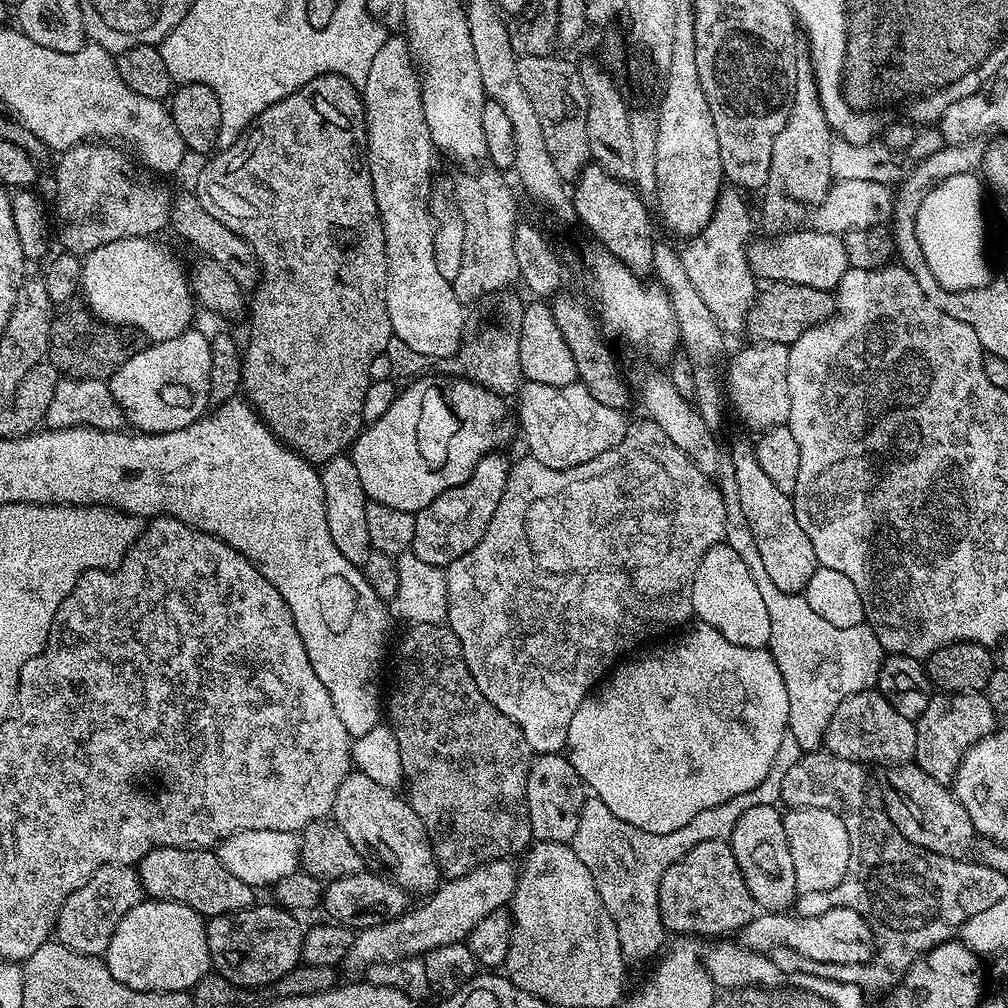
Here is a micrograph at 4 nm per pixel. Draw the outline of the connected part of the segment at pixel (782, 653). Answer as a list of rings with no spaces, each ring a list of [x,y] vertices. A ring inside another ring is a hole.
[[[756,568],[756,572],[750,572],[750,578],[754,578],[758,591],[762,593],[762,602],[766,602],[766,611],[770,614],[767,650],[772,653],[778,671],[782,674],[786,698],[790,698],[787,732],[794,734],[801,753],[817,751],[823,745],[830,718],[834,718],[834,710],[838,710],[838,706],[842,706],[846,698],[876,688],[876,679],[886,655],[884,647],[880,645],[874,630],[869,628],[867,623],[863,622],[849,629],[834,626],[814,612],[804,594],[778,590],[778,586],[774,586],[774,581],[766,574],[766,568]]]

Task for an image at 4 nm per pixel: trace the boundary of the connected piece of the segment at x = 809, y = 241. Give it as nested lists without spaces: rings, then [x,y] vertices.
[[[789,230],[775,238],[764,238],[768,240],[753,239],[748,246],[748,261],[752,272],[764,282],[775,282],[785,280],[791,284],[802,286],[814,286],[814,290],[826,290],[832,292],[842,282],[842,274],[846,274],[849,268],[848,255],[844,245],[843,235],[835,236],[829,232],[818,232],[815,230]]]

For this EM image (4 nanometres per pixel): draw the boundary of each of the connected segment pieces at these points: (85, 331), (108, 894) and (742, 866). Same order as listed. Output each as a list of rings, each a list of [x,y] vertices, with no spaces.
[[[65,307],[61,311],[65,312],[61,316],[59,313],[52,321],[47,359],[55,364],[65,377],[74,380],[103,380],[107,382],[128,361],[130,348],[124,345],[119,327],[101,323],[99,325],[101,334],[108,336],[108,356],[96,352],[97,321],[83,307],[80,307],[81,309],[72,307]]]
[[[107,864],[91,875],[85,886],[70,894],[60,908],[56,938],[72,952],[100,956],[108,951],[110,938],[119,922],[134,906],[143,900],[143,888],[139,873],[125,864]]]
[[[754,806],[746,810],[746,814],[738,818],[738,826],[734,826],[730,843],[738,870],[742,870],[742,878],[757,909],[787,913],[795,905],[798,893],[794,882],[794,858],[790,858],[781,809],[776,806]]]

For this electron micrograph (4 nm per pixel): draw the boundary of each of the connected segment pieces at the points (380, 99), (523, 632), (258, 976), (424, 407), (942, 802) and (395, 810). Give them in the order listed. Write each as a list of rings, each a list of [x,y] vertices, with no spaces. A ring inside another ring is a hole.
[[[389,35],[378,54],[374,54],[370,74],[366,74],[366,82],[362,86],[362,99],[364,120],[368,123],[366,155],[372,179],[372,193],[380,211],[386,242],[386,310],[393,337],[410,346],[410,350],[429,358],[453,356],[464,339],[466,311],[464,312],[465,305],[454,294],[451,279],[447,275],[444,277],[436,265],[436,236],[432,233],[432,212],[428,209],[428,195],[432,192],[432,171],[436,168],[438,149],[433,146],[430,130],[426,126],[426,114],[422,110],[420,97],[420,76],[403,35]]]
[[[524,380],[524,381],[523,381],[523,383],[521,383],[521,386],[520,386],[520,390],[519,390],[519,393],[518,393],[518,401],[519,401],[519,400],[520,400],[520,420],[519,420],[519,416],[518,416],[518,428],[519,428],[519,431],[520,431],[520,428],[521,428],[521,430],[522,430],[522,431],[524,431],[524,440],[525,440],[525,442],[526,442],[526,443],[528,443],[528,448],[529,448],[529,450],[530,450],[530,451],[532,451],[532,456],[524,456],[524,457],[522,457],[522,458],[521,458],[521,459],[520,459],[520,460],[518,460],[518,461],[516,461],[516,460],[514,460],[514,461],[513,461],[513,464],[512,464],[512,465],[511,465],[511,466],[510,466],[510,467],[509,467],[509,472],[508,472],[508,481],[507,481],[507,482],[506,482],[506,490],[505,490],[505,491],[504,491],[504,493],[503,493],[503,494],[502,494],[502,502],[498,502],[498,510],[494,510],[494,518],[490,518],[490,526],[486,526],[486,534],[482,534],[482,542],[478,542],[478,546],[474,546],[474,550],[470,550],[470,551],[469,551],[469,552],[467,552],[467,553],[466,553],[466,554],[462,554],[462,558],[458,558],[458,559],[457,559],[457,560],[456,560],[456,561],[455,561],[455,562],[453,562],[453,563],[452,563],[452,564],[449,564],[449,565],[448,565],[448,567],[447,567],[447,569],[446,569],[446,590],[447,590],[447,591],[448,591],[448,619],[447,619],[447,621],[446,621],[446,623],[447,623],[447,625],[448,625],[448,627],[450,627],[450,628],[452,628],[452,629],[453,629],[453,630],[454,630],[454,634],[455,634],[455,635],[456,635],[456,637],[457,637],[457,638],[458,638],[458,642],[462,642],[462,650],[463,650],[463,651],[464,651],[464,657],[465,657],[465,658],[466,658],[466,662],[467,662],[467,663],[468,663],[468,669],[469,669],[469,670],[470,670],[470,674],[471,674],[471,675],[472,675],[472,677],[473,677],[473,678],[474,678],[474,682],[475,682],[475,683],[476,683],[476,685],[477,685],[477,686],[478,686],[478,690],[482,690],[482,694],[483,694],[483,695],[484,695],[484,696],[485,696],[485,698],[486,698],[486,699],[488,699],[488,701],[489,701],[489,702],[490,702],[490,703],[492,703],[492,704],[493,704],[493,705],[494,705],[494,706],[495,706],[495,708],[497,708],[497,709],[498,709],[498,710],[502,710],[502,714],[506,714],[506,718],[510,718],[510,719],[511,719],[511,720],[512,720],[512,721],[513,721],[513,722],[514,722],[514,723],[515,723],[515,724],[517,724],[517,725],[518,725],[518,727],[519,727],[519,728],[520,728],[520,729],[522,729],[522,730],[523,730],[523,732],[524,732],[524,737],[525,737],[525,738],[526,738],[526,742],[527,742],[527,743],[528,743],[528,744],[529,744],[529,745],[530,745],[530,747],[531,747],[531,748],[532,748],[532,751],[533,751],[533,753],[536,753],[536,754],[543,754],[543,753],[546,753],[546,752],[558,752],[558,753],[563,753],[563,752],[564,752],[564,751],[565,751],[565,748],[566,748],[566,745],[567,745],[567,742],[568,742],[568,727],[569,727],[569,726],[570,726],[570,718],[574,718],[574,710],[578,710],[578,706],[582,706],[582,702],[583,702],[583,701],[584,701],[584,699],[585,699],[585,698],[587,698],[587,697],[588,697],[588,693],[589,693],[589,692],[591,692],[591,691],[592,691],[592,689],[593,689],[593,688],[595,688],[595,687],[597,687],[597,685],[599,685],[599,683],[600,683],[600,681],[601,681],[601,680],[603,680],[603,679],[604,679],[604,677],[605,677],[605,675],[606,675],[606,673],[607,673],[607,672],[608,672],[608,671],[609,671],[609,669],[611,669],[611,668],[612,668],[612,667],[613,667],[613,665],[615,665],[615,664],[616,664],[616,663],[617,663],[617,660],[618,660],[618,658],[620,658],[620,657],[623,657],[623,656],[624,656],[624,655],[625,655],[625,654],[628,654],[628,653],[624,653],[624,654],[623,654],[623,652],[628,652],[628,651],[630,651],[630,650],[631,650],[631,648],[636,648],[636,647],[637,647],[637,648],[636,648],[636,649],[639,649],[639,648],[640,648],[640,647],[641,647],[641,645],[640,645],[640,646],[639,646],[639,644],[640,644],[640,643],[642,643],[642,642],[643,642],[643,640],[648,640],[648,639],[650,639],[650,638],[651,638],[651,636],[660,636],[660,635],[661,635],[661,636],[660,636],[660,637],[663,637],[663,636],[664,636],[664,635],[665,635],[665,634],[668,634],[668,633],[664,633],[664,634],[663,634],[663,632],[668,632],[668,631],[670,631],[670,630],[671,630],[671,628],[676,628],[676,627],[677,627],[677,628],[676,628],[676,629],[679,629],[679,628],[680,628],[680,627],[681,627],[681,626],[684,626],[684,625],[687,625],[687,624],[688,624],[688,623],[689,623],[689,621],[688,621],[688,622],[687,622],[687,620],[688,620],[688,619],[689,619],[689,620],[690,620],[690,621],[691,621],[691,620],[692,620],[692,619],[693,619],[693,616],[694,616],[694,610],[693,610],[693,600],[692,600],[692,598],[693,598],[693,586],[694,586],[694,574],[698,574],[698,566],[699,566],[699,565],[700,565],[700,563],[701,563],[701,562],[702,562],[702,558],[703,558],[703,557],[704,557],[704,555],[705,555],[705,554],[706,554],[706,550],[710,550],[710,549],[711,549],[711,548],[713,548],[713,546],[715,546],[715,545],[716,545],[716,544],[719,544],[719,543],[721,543],[721,541],[723,541],[723,540],[724,540],[724,531],[725,531],[725,530],[726,530],[726,506],[724,506],[724,505],[723,505],[723,496],[722,496],[722,494],[721,494],[721,493],[720,493],[720,489],[719,489],[719,487],[717,487],[717,485],[716,485],[716,484],[715,484],[715,483],[714,483],[714,480],[713,480],[713,477],[712,477],[712,476],[711,476],[711,475],[709,475],[709,473],[706,473],[706,472],[703,472],[703,470],[702,470],[702,469],[701,469],[701,468],[700,468],[700,467],[699,467],[699,466],[698,466],[698,465],[696,465],[696,464],[695,464],[695,462],[693,462],[693,460],[691,460],[691,459],[690,459],[690,458],[689,458],[689,456],[687,456],[687,455],[686,455],[686,454],[684,454],[684,453],[683,453],[683,452],[682,452],[682,450],[680,450],[680,449],[678,449],[678,448],[677,448],[677,447],[676,447],[676,444],[675,444],[675,443],[674,443],[674,442],[672,442],[672,441],[671,441],[671,440],[670,440],[670,437],[669,437],[669,435],[667,435],[667,434],[666,434],[666,433],[665,433],[665,431],[663,431],[663,430],[662,430],[662,426],[658,426],[658,425],[657,425],[657,424],[656,424],[656,423],[655,423],[655,422],[654,422],[654,421],[652,421],[652,420],[651,420],[651,419],[650,419],[650,418],[643,418],[643,419],[644,419],[644,420],[640,420],[640,421],[638,421],[638,422],[637,422],[637,424],[632,424],[632,425],[630,425],[630,426],[629,426],[629,428],[628,428],[628,420],[627,420],[627,418],[626,418],[626,417],[624,417],[624,415],[625,415],[625,413],[624,413],[624,412],[623,412],[623,411],[621,411],[621,409],[619,409],[619,408],[611,408],[611,407],[610,407],[610,406],[605,406],[605,405],[604,405],[604,404],[603,404],[603,403],[602,403],[602,402],[598,402],[598,398],[594,398],[594,394],[590,394],[590,390],[589,390],[589,389],[588,389],[588,387],[586,387],[586,386],[585,386],[585,385],[584,385],[584,384],[581,384],[581,383],[579,383],[579,382],[577,382],[577,383],[575,383],[575,384],[571,384],[571,385],[570,385],[570,386],[546,386],[546,385],[545,385],[545,383],[543,383],[543,382],[530,382],[530,381],[529,381],[529,380]],[[580,508],[608,508],[608,512],[595,512],[595,513],[594,513],[594,512],[588,512],[588,516],[580,516]],[[522,554],[524,554],[524,556],[528,556],[528,562],[526,562],[526,564],[528,564],[528,568],[540,568],[540,570],[522,570]]]
[[[257,903],[241,912],[213,916],[206,924],[206,942],[212,959],[211,971],[234,982],[239,988],[262,988],[282,974],[290,974],[302,963],[305,929],[295,915],[275,903]]]
[[[443,374],[444,376],[428,376],[421,375],[419,378],[413,379],[408,389],[401,391],[394,398],[394,402],[390,406],[390,410],[386,410],[386,414],[382,414],[382,418],[378,418],[373,424],[367,425],[361,431],[360,435],[352,442],[350,455],[354,462],[354,470],[358,470],[358,478],[362,482],[362,490],[368,495],[369,501],[373,504],[385,504],[394,510],[406,510],[410,513],[418,513],[426,506],[430,506],[430,502],[434,502],[434,498],[438,498],[438,494],[442,494],[446,490],[450,490],[454,486],[462,486],[462,482],[466,482],[470,478],[470,474],[474,474],[474,470],[478,466],[478,462],[488,453],[503,449],[503,444],[512,436],[512,428],[514,432],[514,420],[508,417],[508,408],[505,397],[499,392],[491,392],[487,386],[469,378],[461,378],[456,374]]]
[[[915,762],[898,764],[887,770],[888,784],[880,784],[880,795],[884,798],[884,811],[888,813],[890,822],[894,822],[900,833],[914,842],[914,846],[922,846],[934,854],[955,860],[965,859],[972,843],[978,840],[978,833],[970,822],[970,814],[966,814],[962,802],[958,802],[955,791],[934,782],[934,778],[930,778],[930,774]]]
[[[353,770],[348,773],[342,786],[338,786],[331,819],[346,833],[346,838],[354,842],[354,850],[358,850],[358,854],[377,873],[394,881],[409,894],[431,894],[442,883],[442,873],[432,852],[432,842],[428,839],[428,831],[422,826],[422,818],[414,814],[412,805],[403,795],[396,795],[400,794],[386,786],[378,786],[374,778],[366,778],[366,774]]]

